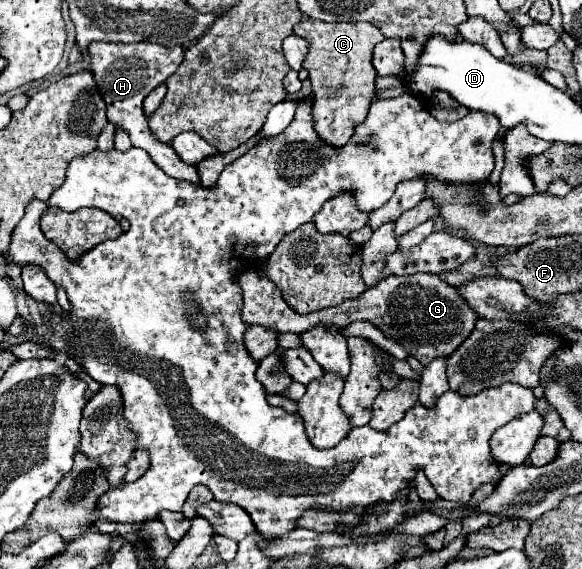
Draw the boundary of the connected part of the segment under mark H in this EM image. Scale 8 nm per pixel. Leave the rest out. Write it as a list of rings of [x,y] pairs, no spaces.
[[[95,41],[87,47],[87,55],[91,59],[89,71],[93,73],[95,81],[97,81],[97,89],[103,97],[103,101],[107,103],[107,119],[109,123],[113,123],[115,127],[121,127],[129,133],[133,147],[139,147],[143,151],[149,153],[149,157],[173,179],[183,179],[183,181],[191,181],[191,183],[199,183],[199,175],[197,169],[193,165],[183,163],[175,151],[171,149],[171,145],[159,143],[147,123],[147,117],[143,113],[143,99],[161,83],[167,81],[169,75],[173,75],[177,71],[177,67],[183,61],[183,47],[175,45],[175,47],[165,47],[165,45],[157,45],[157,43],[103,43],[103,41]]]

